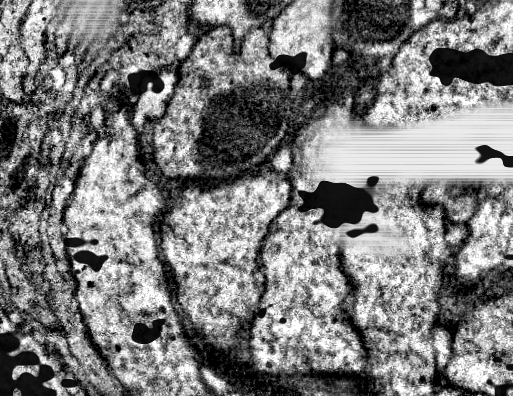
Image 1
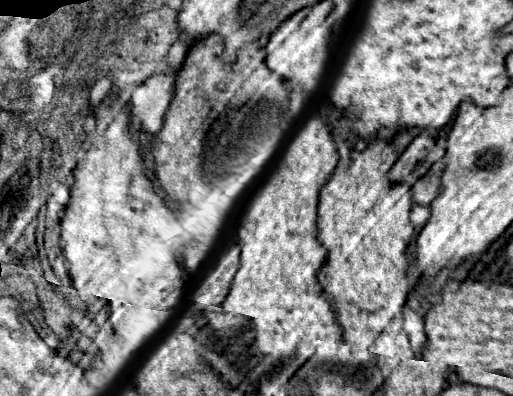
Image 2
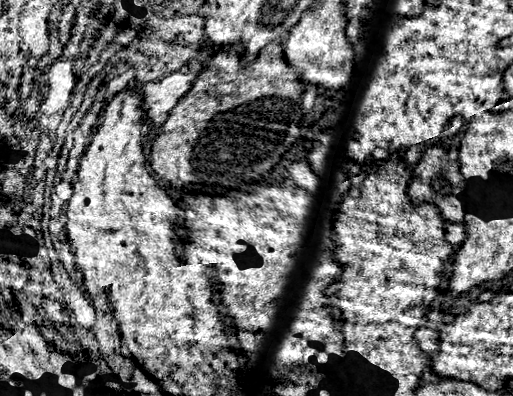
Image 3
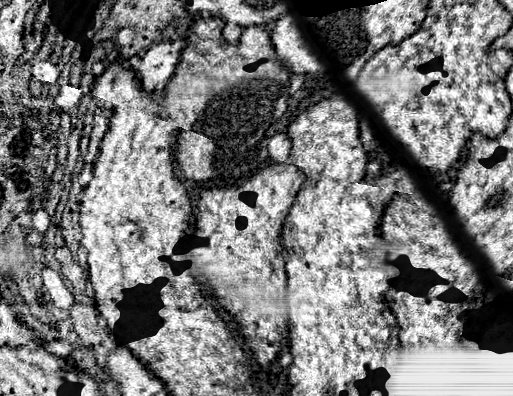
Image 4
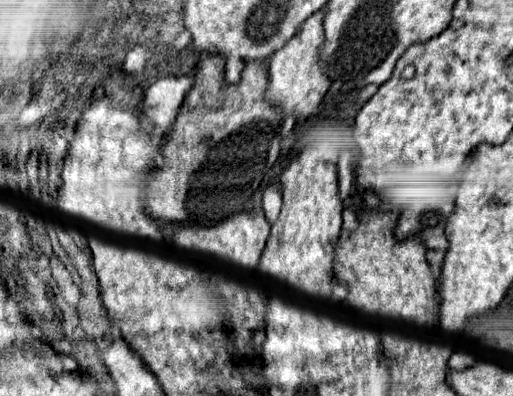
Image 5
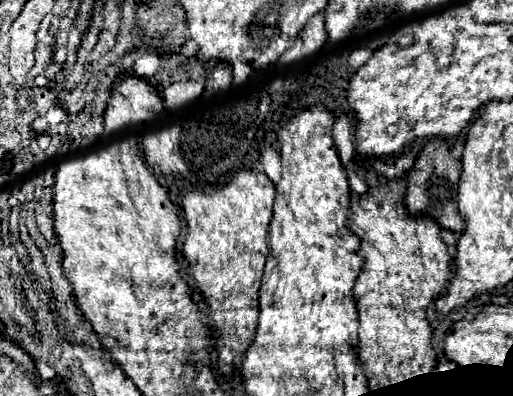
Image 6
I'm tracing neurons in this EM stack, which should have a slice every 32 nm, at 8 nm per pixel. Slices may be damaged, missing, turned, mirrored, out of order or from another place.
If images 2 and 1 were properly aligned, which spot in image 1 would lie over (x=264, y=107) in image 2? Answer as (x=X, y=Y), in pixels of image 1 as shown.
(x=265, y=97)

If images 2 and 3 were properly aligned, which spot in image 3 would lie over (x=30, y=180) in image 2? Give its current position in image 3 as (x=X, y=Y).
(x=37, y=183)

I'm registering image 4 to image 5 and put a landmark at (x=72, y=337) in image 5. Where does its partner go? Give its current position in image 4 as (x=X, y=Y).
(x=67, y=341)

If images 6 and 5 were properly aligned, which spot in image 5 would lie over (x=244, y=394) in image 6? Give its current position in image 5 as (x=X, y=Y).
(x=265, y=379)

